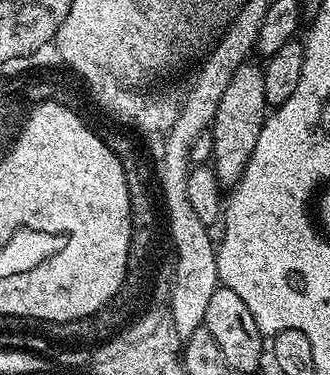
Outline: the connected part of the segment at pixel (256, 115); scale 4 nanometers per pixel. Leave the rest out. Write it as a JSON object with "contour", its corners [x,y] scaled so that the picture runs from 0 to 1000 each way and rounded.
{"contour":[[[764,165],[724,173],[703,197],[682,251],[670,253],[667,272],[655,277],[655,309],[642,315],[633,339],[645,368],[636,435],[670,493],[709,496],[733,475],[742,443],[767,411],[767,389],[779,389],[779,368],[791,368],[791,336],[812,299],[794,179]]]}

